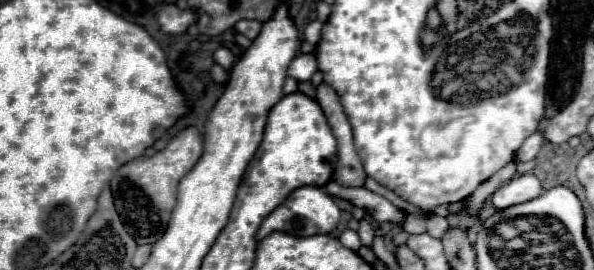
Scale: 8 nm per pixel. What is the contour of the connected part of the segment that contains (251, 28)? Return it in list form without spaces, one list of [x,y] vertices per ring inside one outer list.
[[[243,19],[243,21],[239,21],[239,23],[235,25],[235,29],[237,29],[241,35],[249,37],[251,41],[253,41],[253,39],[257,39],[257,35],[259,35],[261,27],[263,27],[263,23],[261,23],[261,21],[247,21],[247,19]]]

